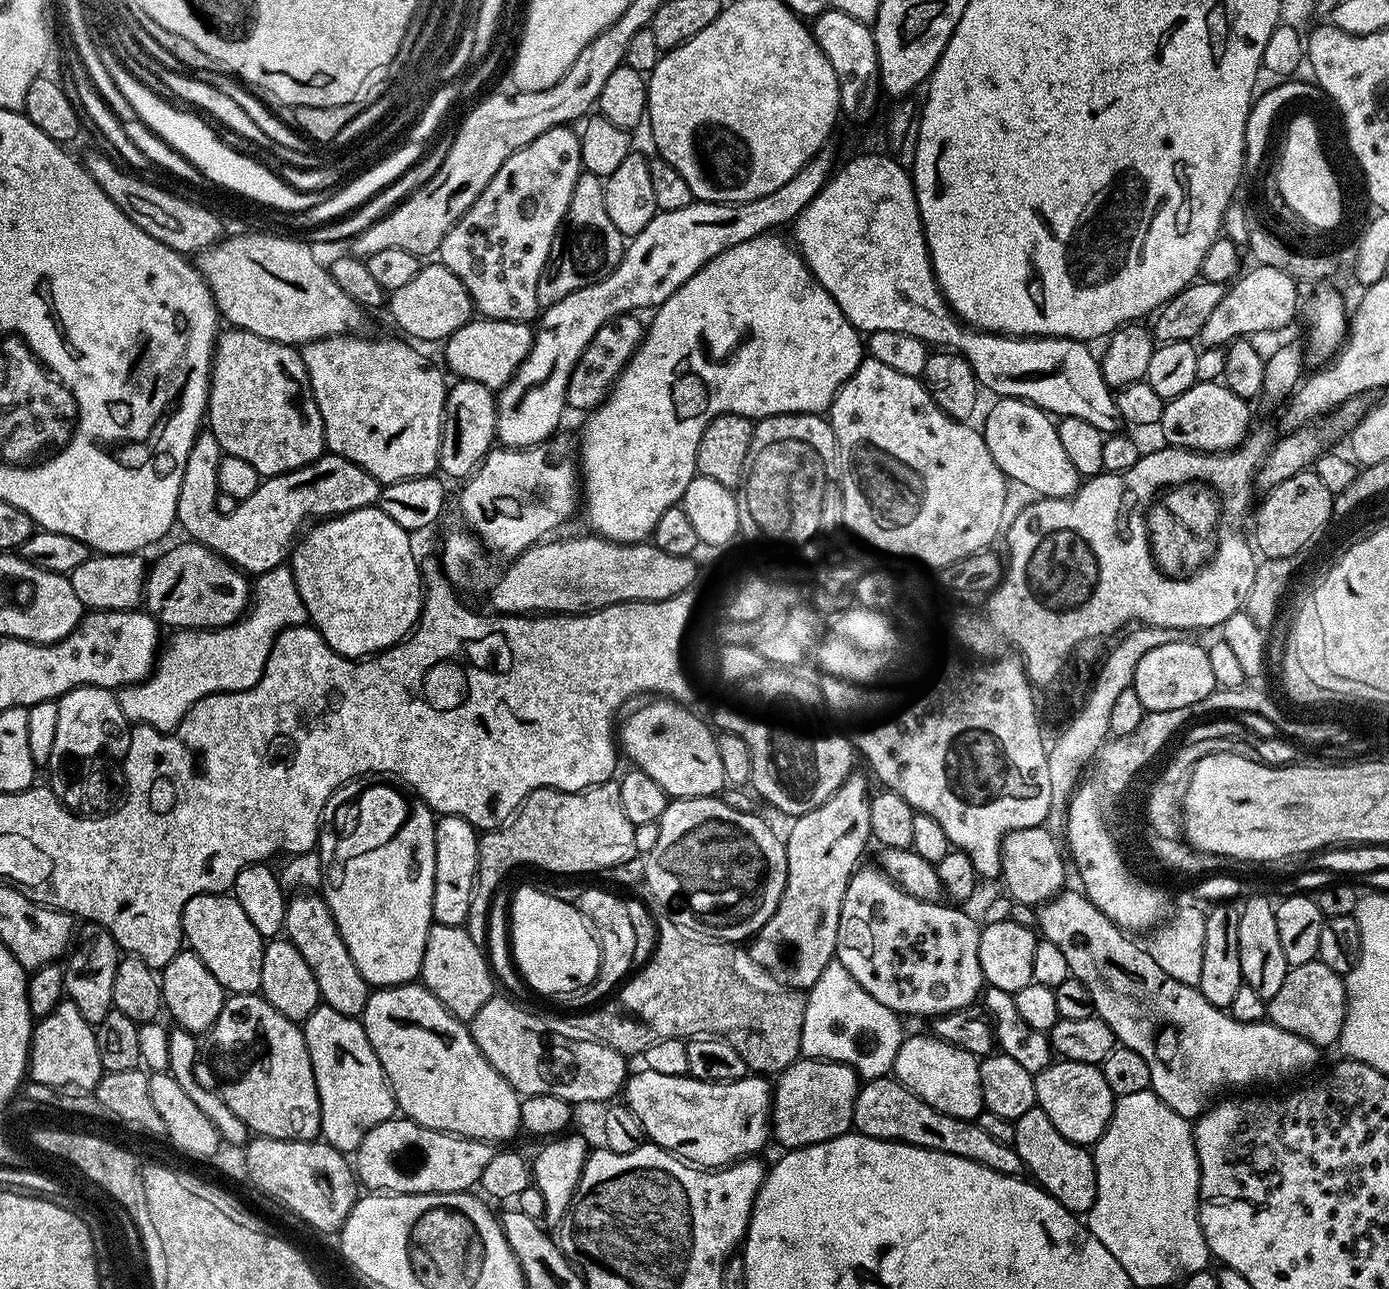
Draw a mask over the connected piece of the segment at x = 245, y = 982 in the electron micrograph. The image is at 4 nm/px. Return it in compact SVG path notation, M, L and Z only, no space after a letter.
M204 892L190 898L182 910L182 930L187 947L202 958L206 970L218 978L225 993L250 996L260 992L266 940L258 934L258 930L254 930L254 925L242 911L242 906L238 906L235 896Z

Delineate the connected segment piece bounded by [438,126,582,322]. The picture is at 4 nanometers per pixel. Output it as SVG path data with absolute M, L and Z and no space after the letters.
M568 126L551 128L510 154L486 190L442 238L439 263L458 274L481 317L532 322L541 311L538 278L582 171L580 138L572 130Z

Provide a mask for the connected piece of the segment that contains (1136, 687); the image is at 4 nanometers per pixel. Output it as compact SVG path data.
M1165 639L1138 661L1131 688L1148 712L1182 710L1182 706L1194 706L1194 702L1202 702L1206 694L1217 689L1216 679L1210 670L1207 647L1203 643L1191 644L1188 640Z

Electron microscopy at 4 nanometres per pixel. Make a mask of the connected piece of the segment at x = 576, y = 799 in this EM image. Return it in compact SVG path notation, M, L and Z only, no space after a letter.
M615 779L595 784L584 792L560 792L556 788L534 790L507 824L485 831L480 836L476 892L470 902L466 925L470 938L482 946L487 945L492 895L511 868L519 864L533 864L548 872L610 870L616 864L637 859L635 833L636 825L626 818L622 810L622 794Z

